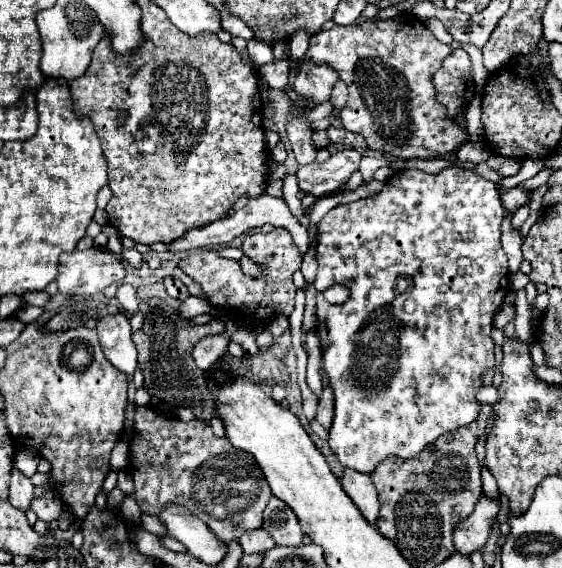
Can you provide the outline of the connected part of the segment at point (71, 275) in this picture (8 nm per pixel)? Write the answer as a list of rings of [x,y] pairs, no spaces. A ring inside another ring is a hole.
[[[107,249],[61,253],[57,285],[63,295],[91,297],[125,277],[123,263]]]

